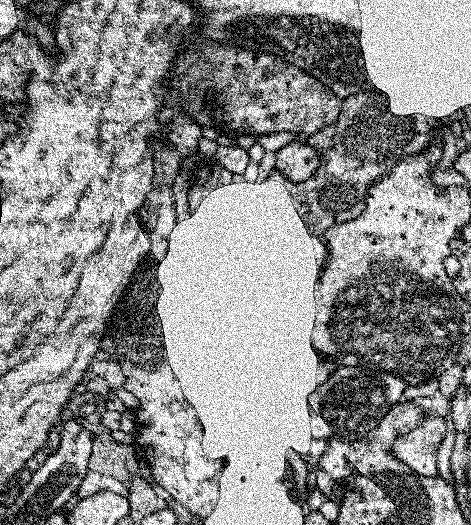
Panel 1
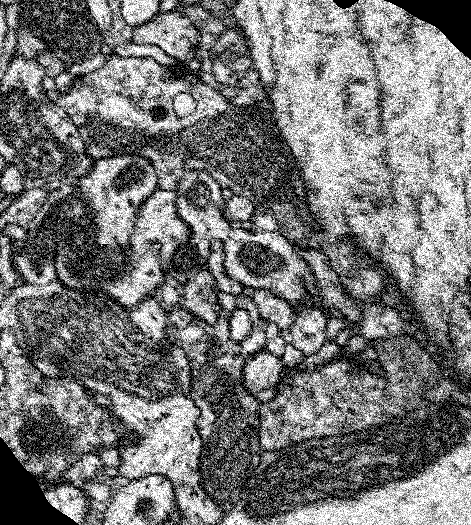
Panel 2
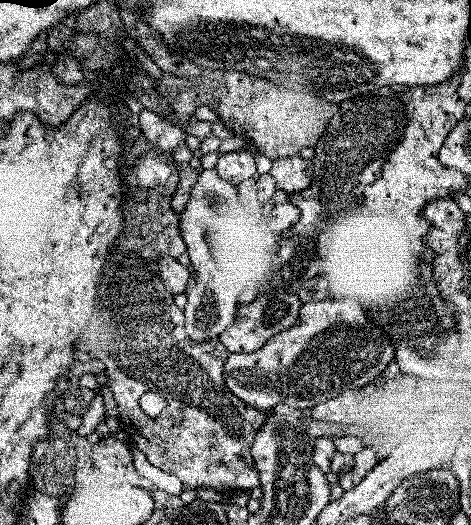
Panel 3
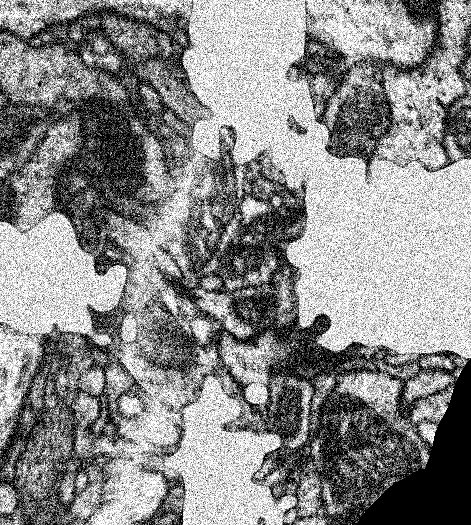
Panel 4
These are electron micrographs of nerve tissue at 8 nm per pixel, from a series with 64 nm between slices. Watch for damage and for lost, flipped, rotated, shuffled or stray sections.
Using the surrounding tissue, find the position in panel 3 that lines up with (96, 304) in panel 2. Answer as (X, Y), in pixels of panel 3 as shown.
(373, 324)

